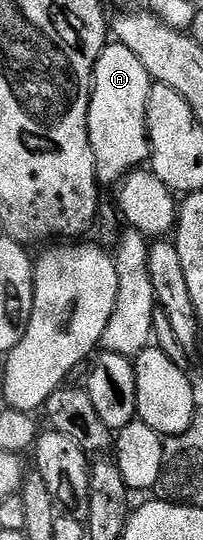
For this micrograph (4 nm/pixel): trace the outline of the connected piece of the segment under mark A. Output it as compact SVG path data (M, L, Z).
M107 42L94 62L94 85L90 88L88 137L94 154L99 184L121 184L132 171L139 170L150 157L150 133L146 130L146 106L152 80L128 45Z

